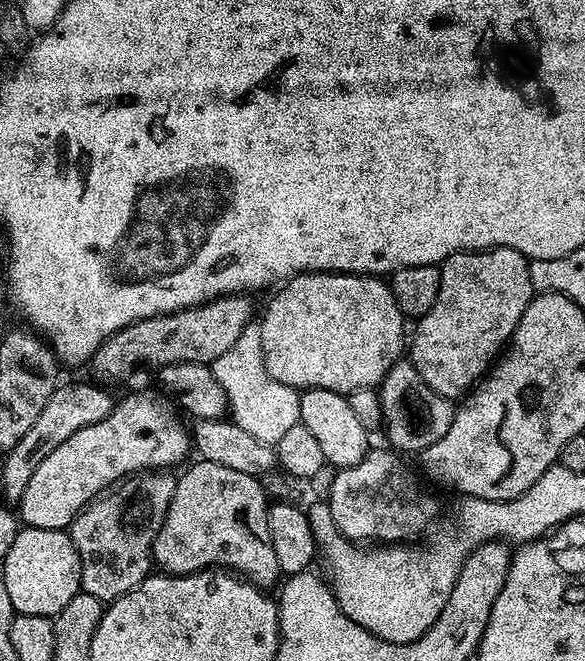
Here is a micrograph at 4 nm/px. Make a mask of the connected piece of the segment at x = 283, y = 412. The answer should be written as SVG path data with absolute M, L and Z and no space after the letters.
M259 323L248 324L247 328L242 330L238 342L230 350L226 350L210 367L222 388L226 390L231 419L254 435L254 438L275 446L291 426L300 423L299 391L274 379L265 368Z

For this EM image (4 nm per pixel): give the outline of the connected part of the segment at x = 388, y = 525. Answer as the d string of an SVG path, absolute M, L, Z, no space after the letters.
M387 450L388 452L369 451L368 455L349 468L341 468L335 473L333 486L326 502L334 514L336 529L346 539L357 542L412 542L419 532L428 528L428 523L440 512L440 504L428 492L419 488L421 477L417 469L407 464L405 457L399 451Z

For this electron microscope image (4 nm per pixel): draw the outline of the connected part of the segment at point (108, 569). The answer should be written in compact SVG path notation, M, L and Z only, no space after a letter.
M149 470L129 476L77 514L70 535L80 559L80 587L86 594L111 602L137 588L153 571L153 545L176 489L177 477L172 474L168 470Z

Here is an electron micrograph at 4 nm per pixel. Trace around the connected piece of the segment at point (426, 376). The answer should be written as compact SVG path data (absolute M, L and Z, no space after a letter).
M486 248L483 252L455 252L445 258L443 264L439 265L439 269L438 302L434 302L430 314L419 317L417 324L420 325L417 326L413 336L411 333L410 359L418 374L422 374L422 378L433 390L443 396L457 398L456 396L463 397L469 390L475 389L481 377L493 367L494 361L515 334L522 314L532 301L534 289L528 257L513 248Z

